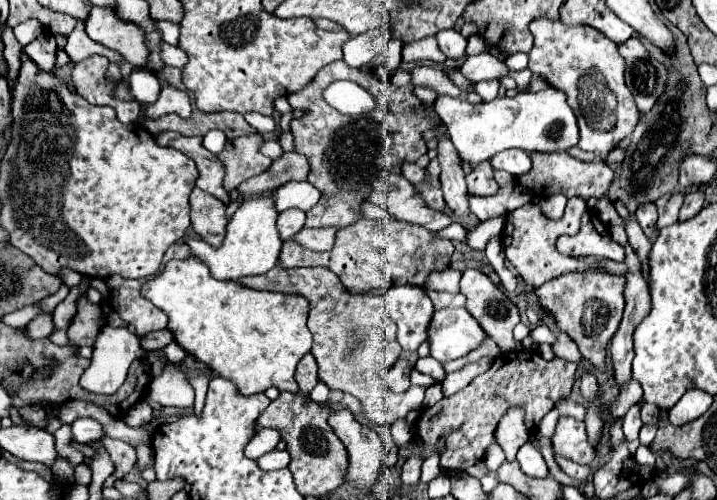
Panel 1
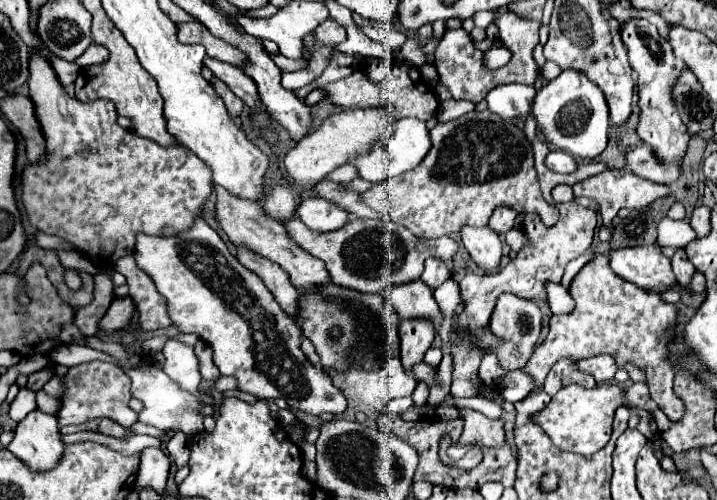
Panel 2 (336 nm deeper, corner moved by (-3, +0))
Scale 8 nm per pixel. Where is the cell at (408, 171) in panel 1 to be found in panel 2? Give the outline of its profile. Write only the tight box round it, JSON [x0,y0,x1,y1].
[350,117,430,183]

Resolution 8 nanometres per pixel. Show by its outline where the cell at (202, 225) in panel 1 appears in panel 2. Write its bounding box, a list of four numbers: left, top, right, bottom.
[236,245,298,319]

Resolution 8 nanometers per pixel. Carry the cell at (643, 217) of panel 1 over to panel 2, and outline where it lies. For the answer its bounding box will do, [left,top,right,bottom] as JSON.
[672,249,694,287]

